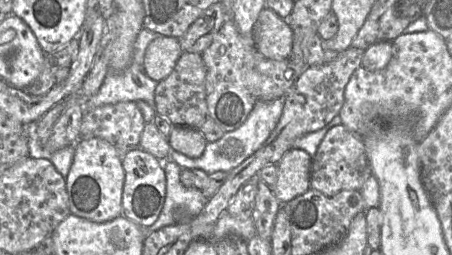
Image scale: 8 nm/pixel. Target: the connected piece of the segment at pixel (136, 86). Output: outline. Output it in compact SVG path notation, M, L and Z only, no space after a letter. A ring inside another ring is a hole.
M142 28L134 43L129 66L121 71L109 68L97 93L83 101L83 108L92 110L102 105L142 100L155 110L154 94L158 82L144 73L143 64L148 45L158 36L158 33Z

